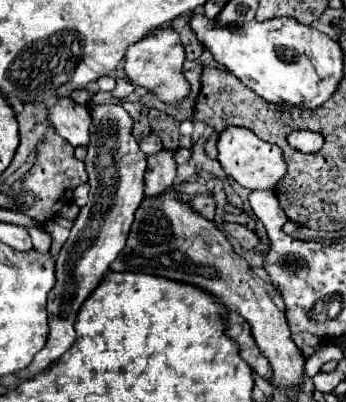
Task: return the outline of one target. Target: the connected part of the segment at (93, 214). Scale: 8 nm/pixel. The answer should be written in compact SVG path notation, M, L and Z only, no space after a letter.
M93 105L93 127L91 141L87 147L87 173L89 173L89 201L81 209L79 217L71 227L71 235L61 247L59 259L55 263L55 285L47 295L47 313L49 313L49 339L45 347L35 355L31 367L17 373L19 377L33 377L43 371L47 365L59 359L75 341L73 323L77 319L79 307L89 297L89 293L101 283L109 265L117 259L119 251L125 247L135 211L143 201L143 173L145 173L145 155L141 153L137 141L131 135L133 119L121 105Z

